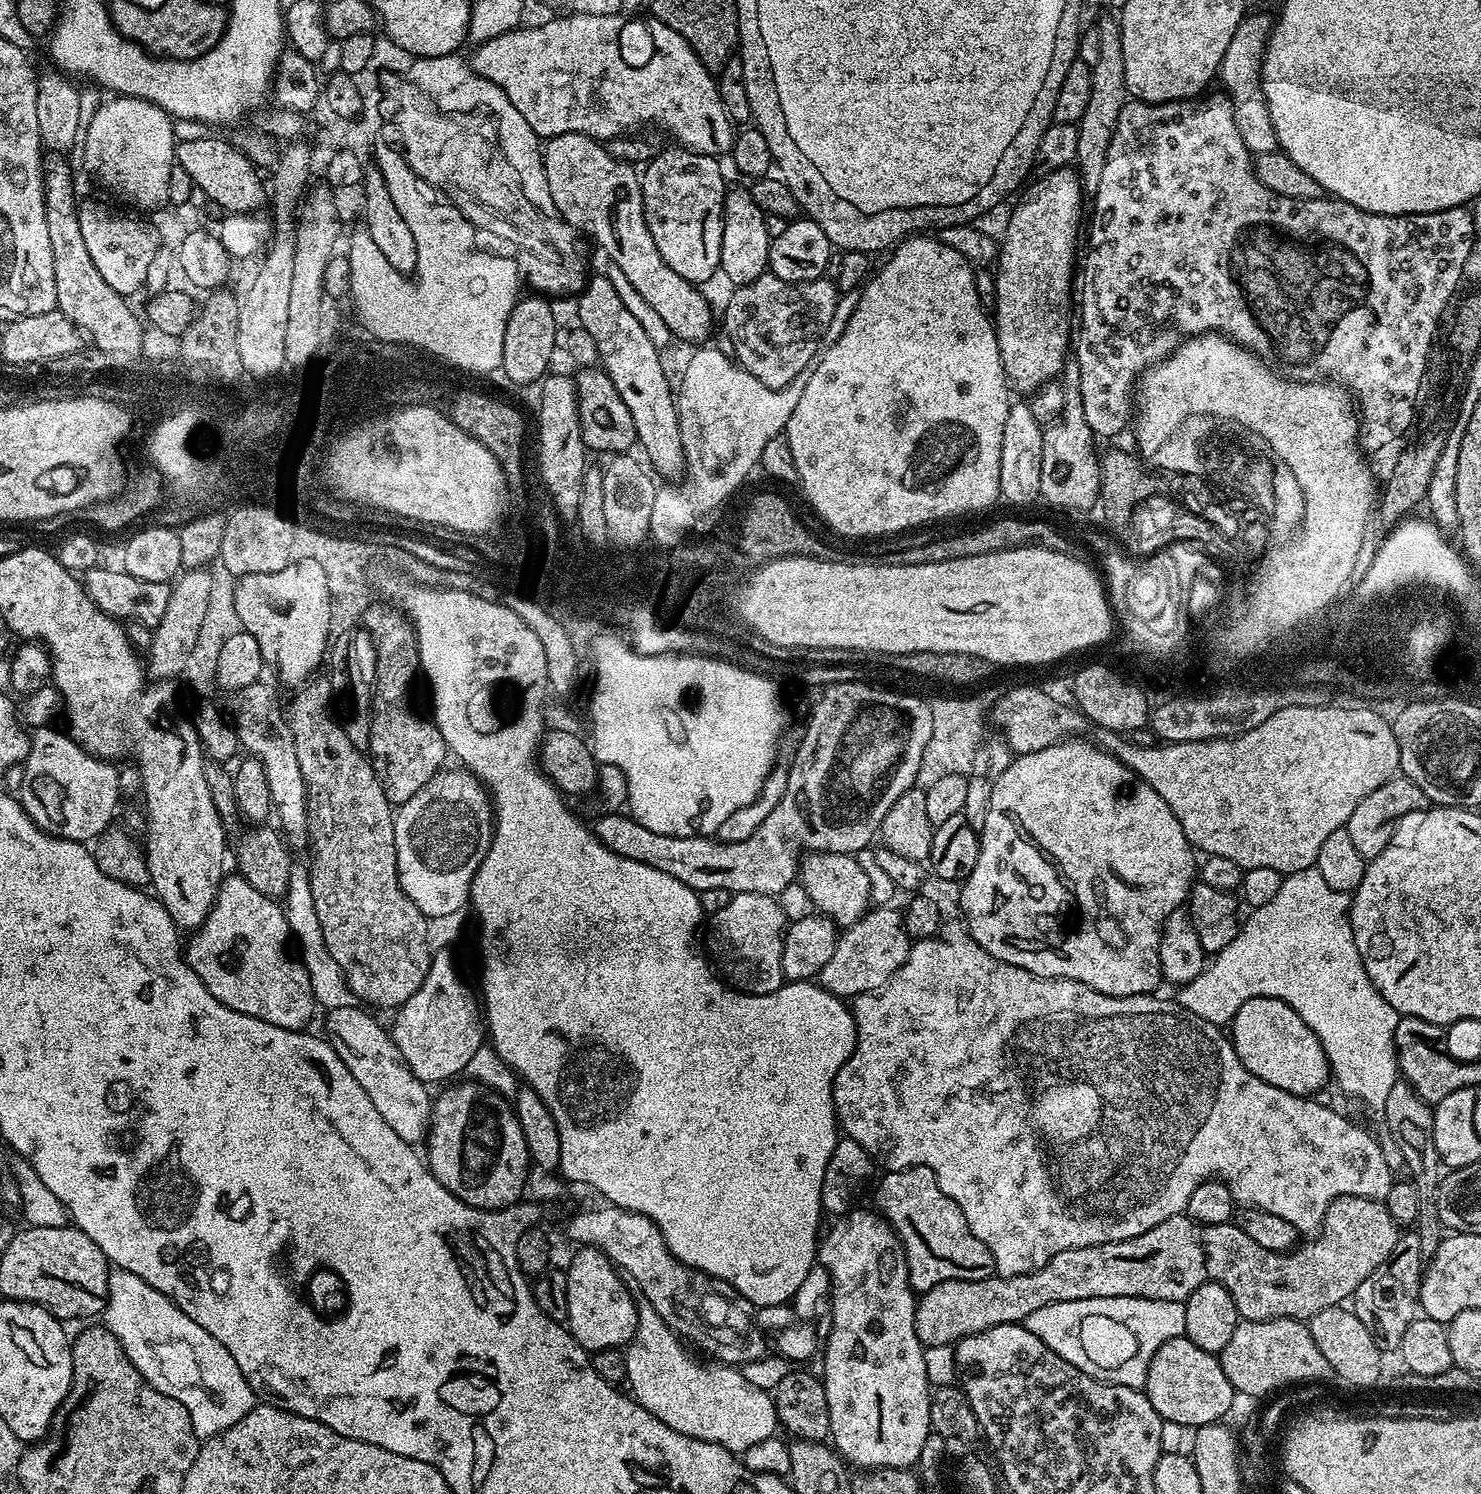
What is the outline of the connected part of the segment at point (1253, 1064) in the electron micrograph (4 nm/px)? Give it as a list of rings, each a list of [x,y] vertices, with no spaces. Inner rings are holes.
[[[1259,996],[1244,1002],[1230,1022],[1230,1039],[1239,1060],[1252,1074],[1280,1090],[1286,1090],[1287,1093],[1311,1097],[1325,1088],[1330,1080],[1331,1068],[1317,1036],[1302,1022],[1298,1014],[1294,1013],[1293,1008],[1281,999]]]

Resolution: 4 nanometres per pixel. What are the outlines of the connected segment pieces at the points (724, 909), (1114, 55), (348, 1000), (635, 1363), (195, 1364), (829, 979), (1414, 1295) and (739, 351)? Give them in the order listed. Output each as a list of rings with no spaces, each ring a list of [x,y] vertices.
[[[745,892],[735,893],[727,900],[729,901],[713,914],[709,924],[708,921],[706,924],[706,948],[715,969],[729,987],[748,995],[765,996],[783,987],[785,979],[782,970],[782,948],[788,921],[782,914],[779,901],[775,897]]]
[[[1115,17],[1106,18],[1097,23],[1100,38],[1100,57],[1091,72],[1091,90],[1089,105],[1077,124],[1078,154],[1075,158],[1080,183],[1087,195],[1095,195],[1102,178],[1106,154],[1109,152],[1110,141],[1114,136],[1118,115],[1122,106],[1128,101],[1128,88],[1125,86],[1125,62],[1123,61],[1120,25]]]
[[[300,864],[293,865],[289,886],[284,895],[285,916],[289,931],[295,943],[296,940],[298,942],[298,946],[296,945],[298,958],[306,966],[307,973],[310,974],[311,989],[314,990],[317,1005],[327,1011],[355,1007],[358,1002],[357,996],[350,990],[341,972],[341,967],[338,966],[338,962],[334,961],[326,948],[326,942],[322,936],[322,926],[318,920],[318,912],[314,907],[313,890],[310,889],[309,882],[310,876],[311,873],[305,865],[304,867]]]
[[[641,1299],[636,1305],[638,1314],[638,1326],[632,1335],[632,1340],[623,1349],[624,1361],[626,1362],[626,1374],[628,1375],[626,1384],[631,1395],[654,1418],[666,1422],[670,1430],[678,1430],[678,1434],[686,1434],[695,1440],[720,1444],[733,1454],[744,1454],[751,1448],[756,1448],[759,1444],[764,1444],[775,1432],[778,1432],[778,1421],[776,1419],[776,1403],[772,1401],[771,1391],[759,1389],[758,1386],[751,1385],[743,1377],[741,1369],[736,1366],[725,1366],[719,1362],[707,1362],[703,1364],[700,1360],[695,1360],[687,1352],[685,1341],[662,1322],[658,1310],[650,1306],[650,1302]]]
[[[109,1271],[108,1304],[102,1313],[102,1324],[118,1338],[126,1358],[130,1358],[147,1384],[186,1406],[196,1436],[222,1434],[256,1407],[258,1397],[242,1370],[238,1370],[234,1354],[214,1334],[202,1330],[166,1294],[142,1282],[138,1274]]]
[[[876,906],[865,912],[864,917],[839,933],[834,955],[822,966],[818,983],[832,996],[855,998],[866,990],[880,990],[906,962],[913,941],[904,929],[904,918],[892,906]]]
[[[1408,1230],[1394,1246],[1390,1258],[1358,1286],[1354,1297],[1356,1317],[1370,1330],[1381,1350],[1399,1349],[1402,1334],[1406,1334],[1406,1326],[1418,1318],[1420,1308],[1420,1282],[1422,1279],[1422,1261],[1420,1259],[1420,1238],[1415,1231]]]
[[[765,270],[754,282],[733,287],[731,291],[732,297],[724,308],[722,332],[733,342],[738,363],[754,374],[758,382],[766,382],[771,388],[786,386],[798,374],[808,372],[825,343],[830,318],[834,318],[836,284],[828,278],[782,282],[782,278]]]

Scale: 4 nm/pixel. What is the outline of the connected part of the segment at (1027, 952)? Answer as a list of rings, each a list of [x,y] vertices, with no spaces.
[[[1069,738],[1060,744],[1046,746],[1046,750],[1017,755],[1003,771],[994,786],[989,808],[990,833],[980,842],[980,853],[974,870],[963,881],[959,915],[968,932],[988,954],[1002,962],[1024,968],[1037,978],[1053,976],[1063,980],[1077,980],[1102,994],[1111,996],[1146,996],[1157,991],[1162,984],[1160,974],[1160,932],[1166,918],[1187,901],[1188,893],[1198,876],[1198,858],[1189,844],[1174,810],[1162,802],[1162,797],[1140,776],[1135,776],[1124,763],[1109,752],[1103,752],[1084,738]]]

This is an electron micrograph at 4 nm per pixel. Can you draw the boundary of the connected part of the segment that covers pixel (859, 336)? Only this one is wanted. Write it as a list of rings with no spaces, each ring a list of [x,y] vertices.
[[[932,234],[909,235],[891,249],[890,255],[892,257],[877,270],[876,277],[872,276],[863,285],[860,301],[854,314],[850,314],[850,322],[846,322],[846,330],[842,330],[842,338],[831,341],[808,372],[806,390],[802,390],[802,398],[798,398],[798,406],[794,406],[794,414],[790,414],[786,429],[790,450],[794,454],[796,480],[804,487],[804,496],[809,506],[834,531],[844,536],[888,536],[891,532],[904,532],[919,524],[932,524],[935,520],[948,520],[951,516],[964,516],[967,512],[980,512],[990,507],[995,500],[1001,499],[999,463],[1010,407],[1010,381],[998,350],[993,317],[982,306],[974,286],[974,265],[971,260],[958,254],[958,250],[946,246]]]

